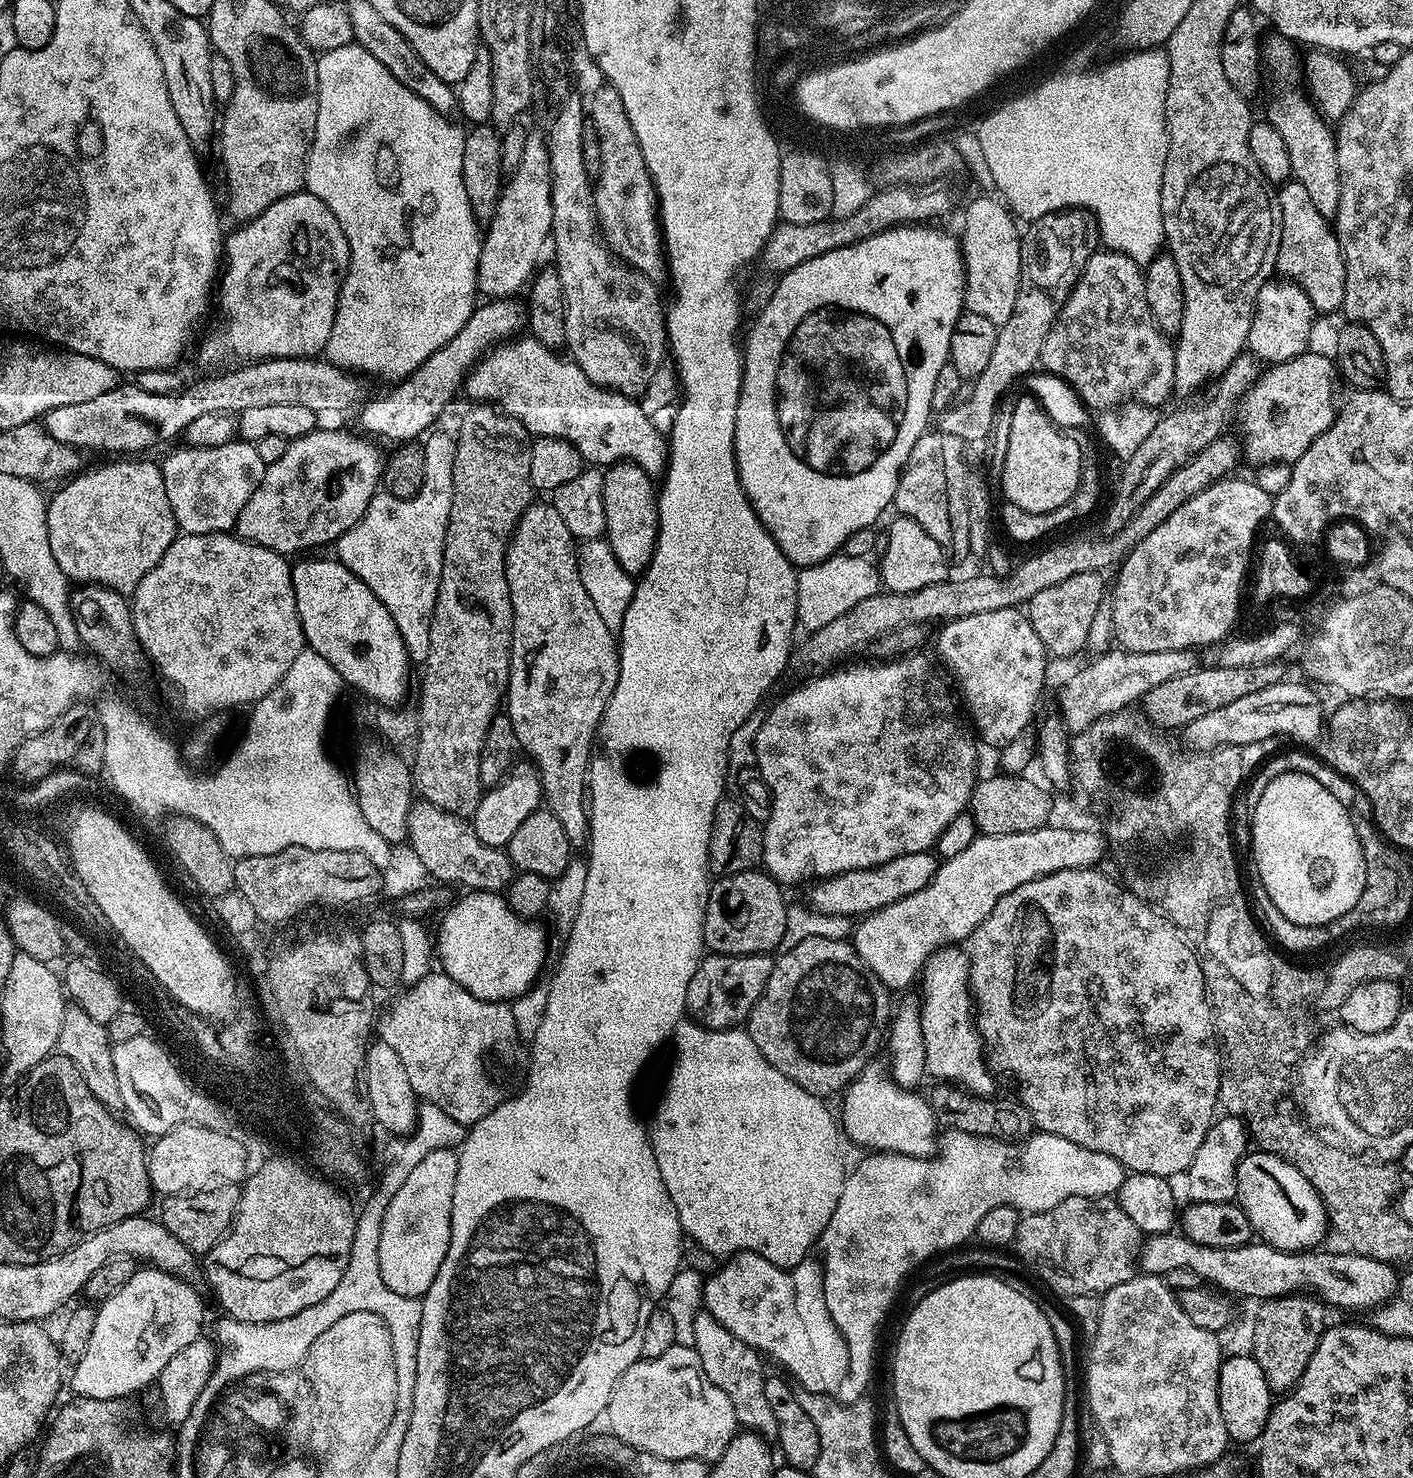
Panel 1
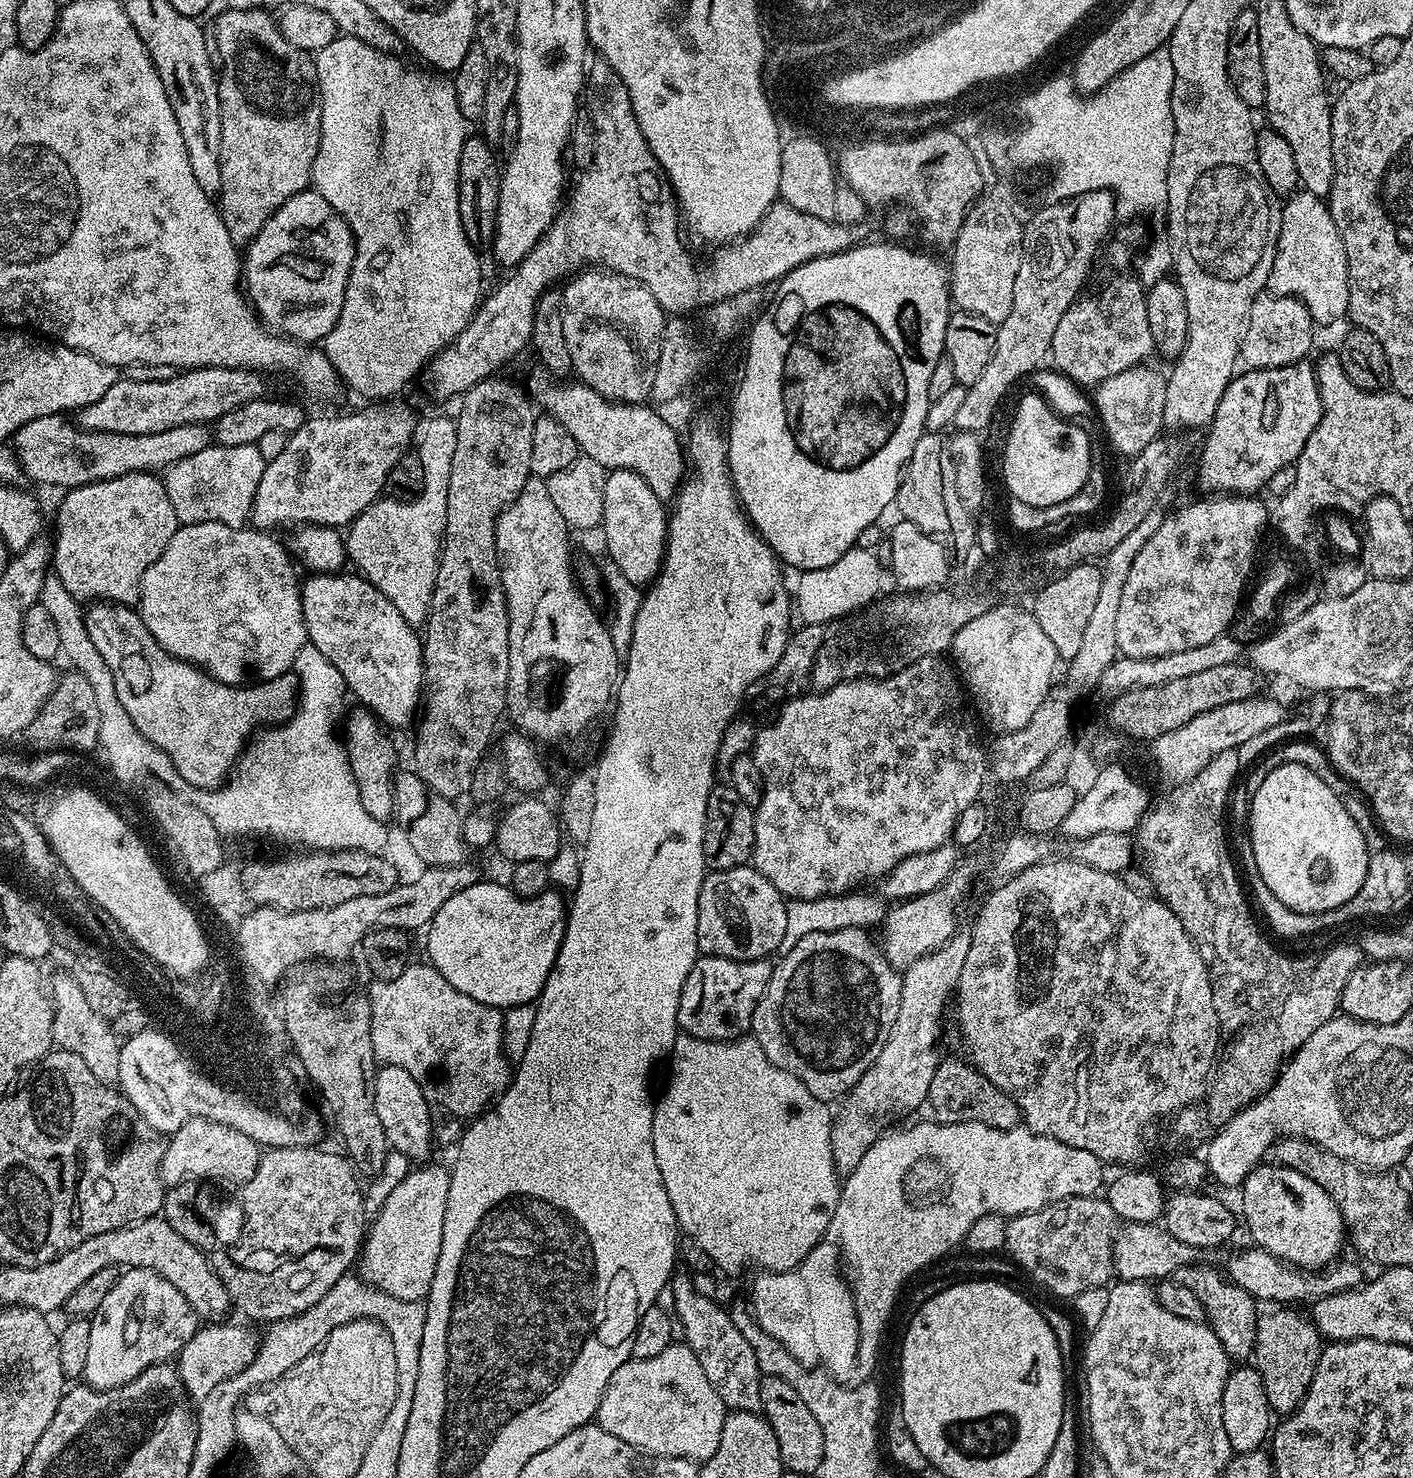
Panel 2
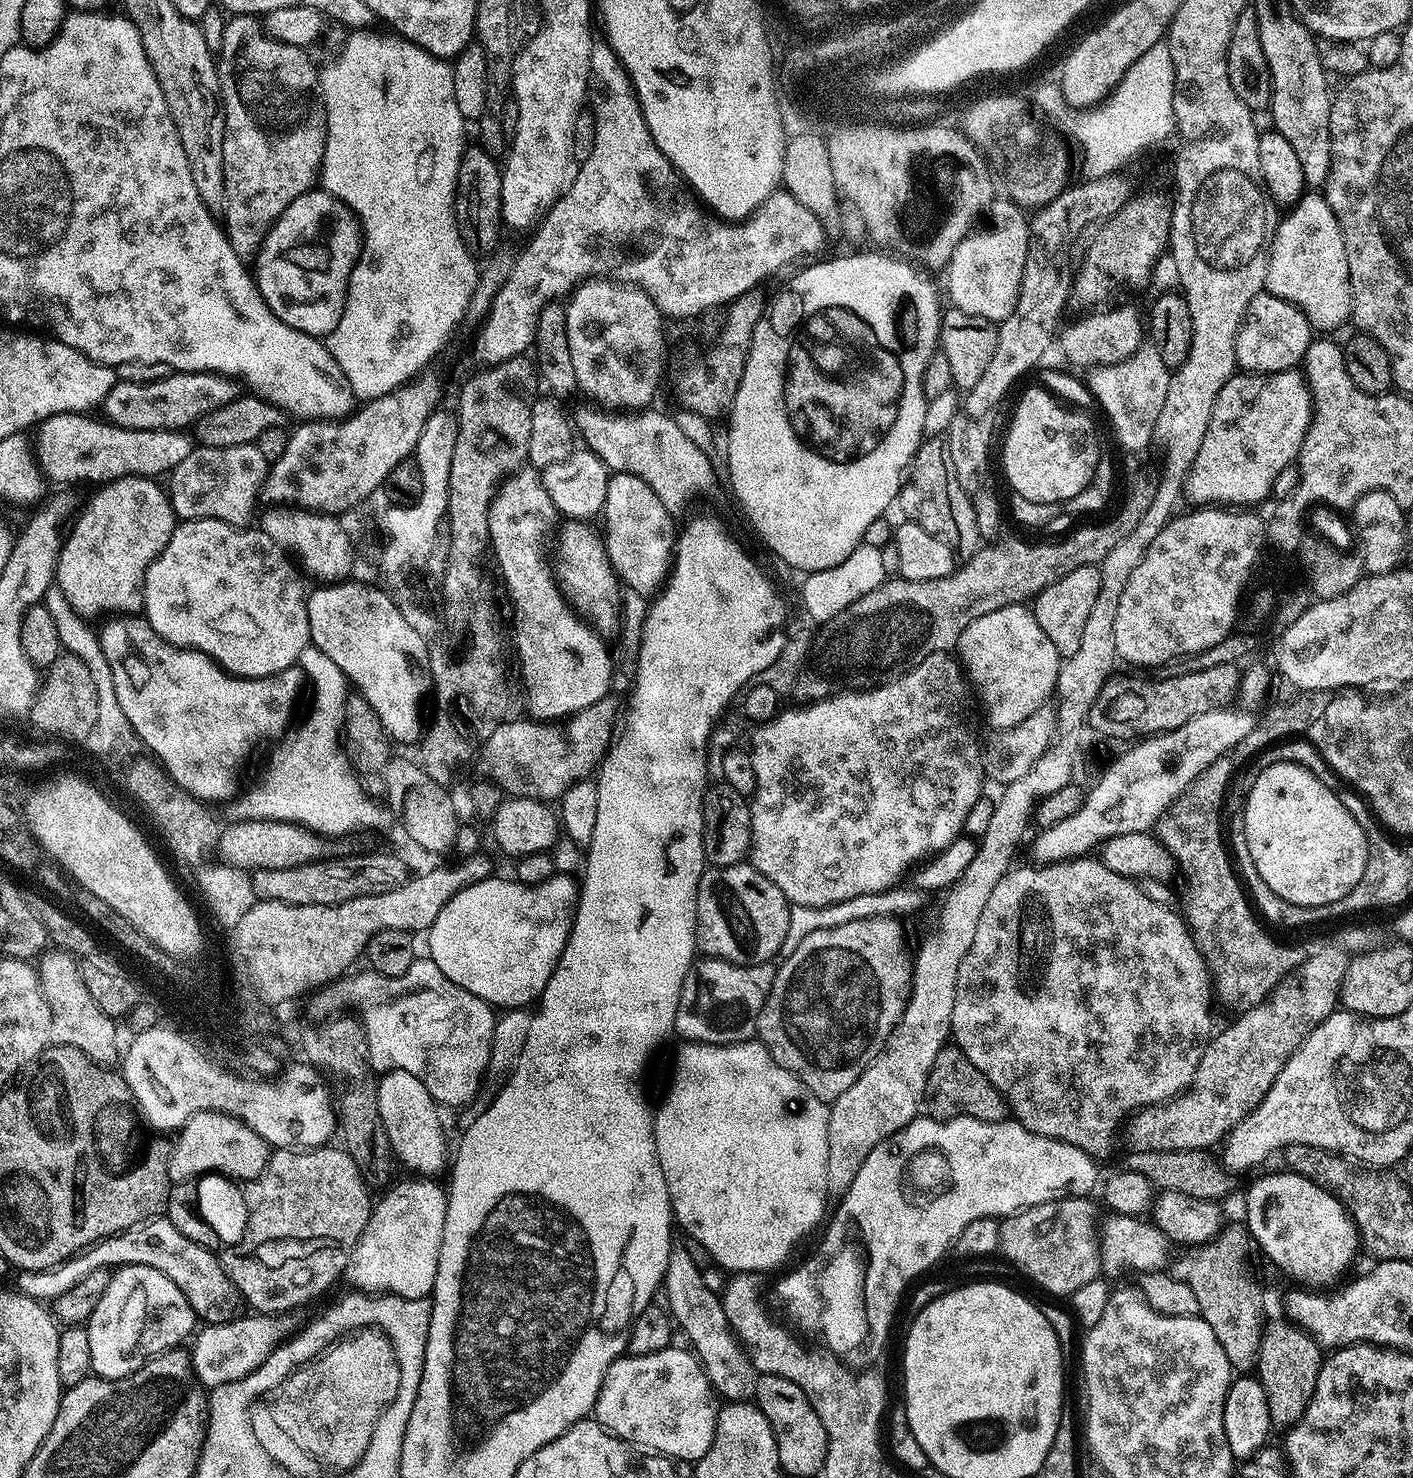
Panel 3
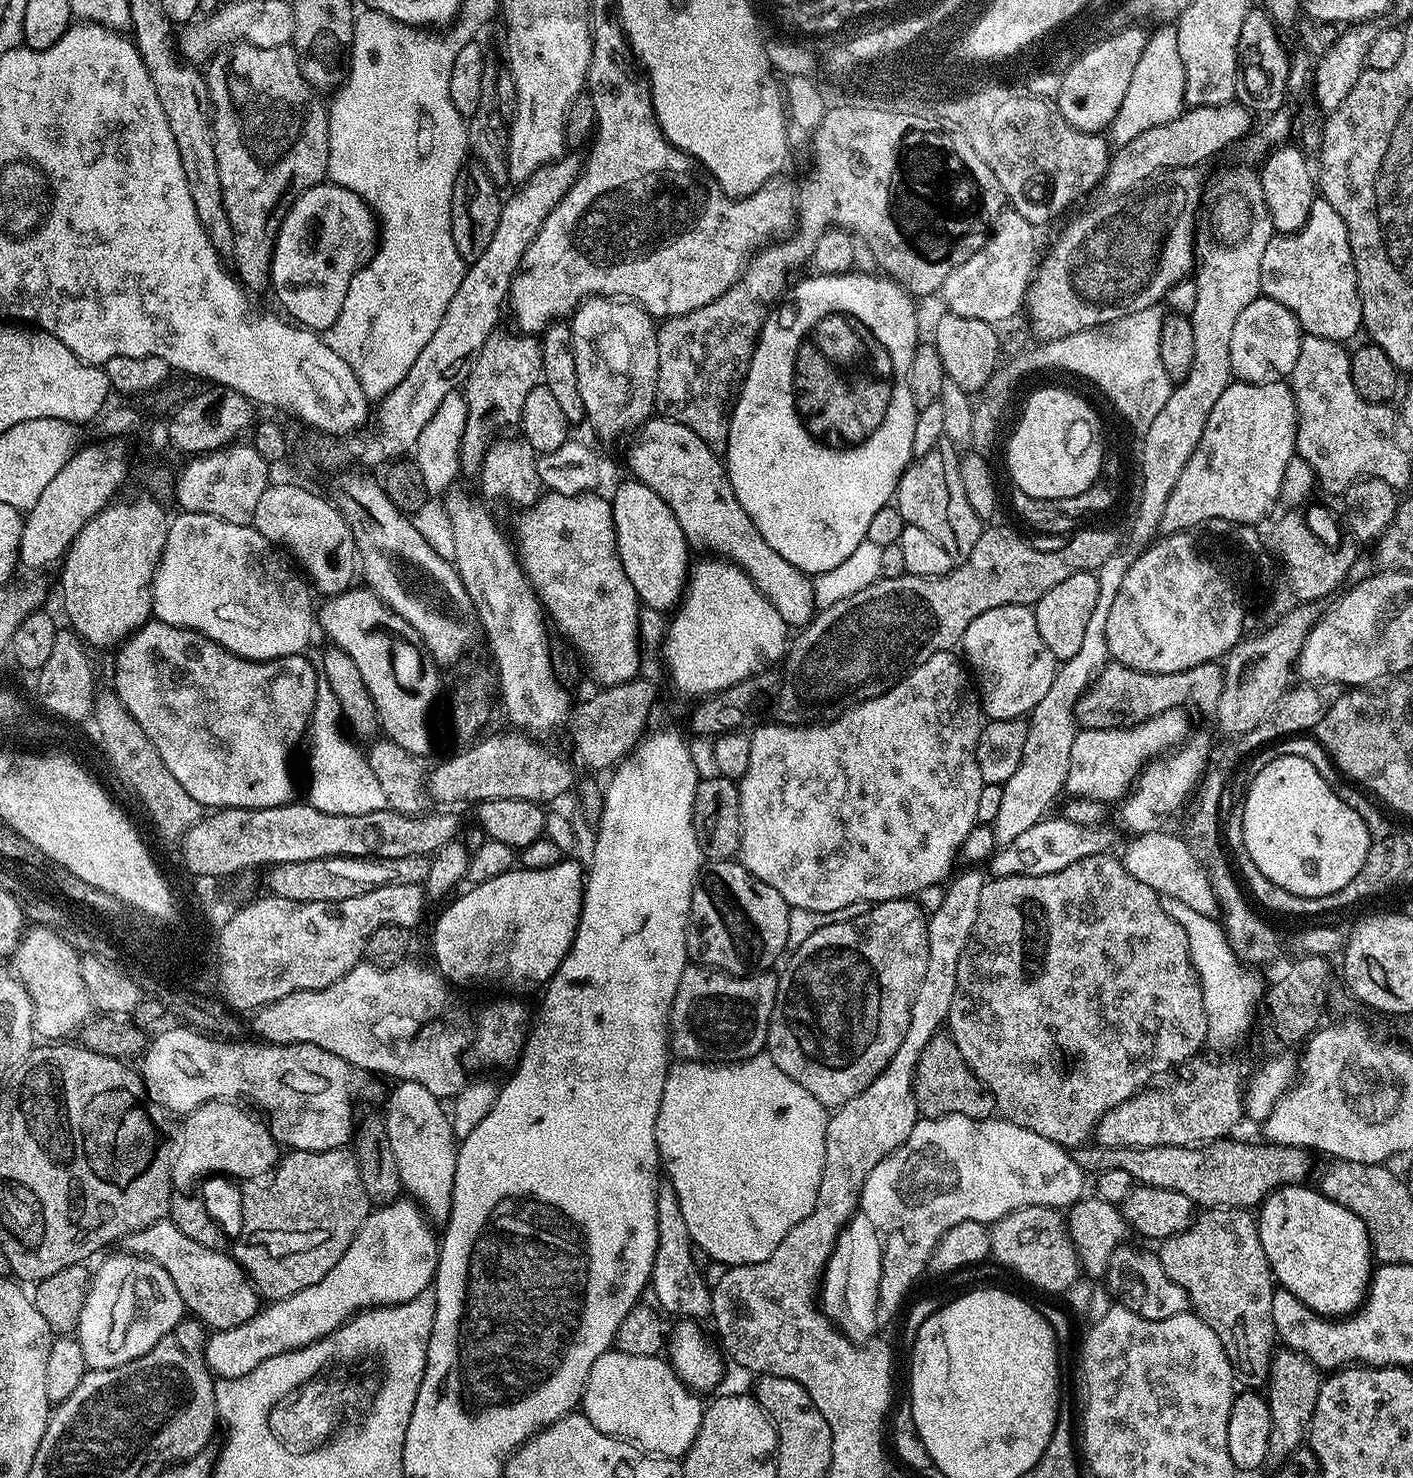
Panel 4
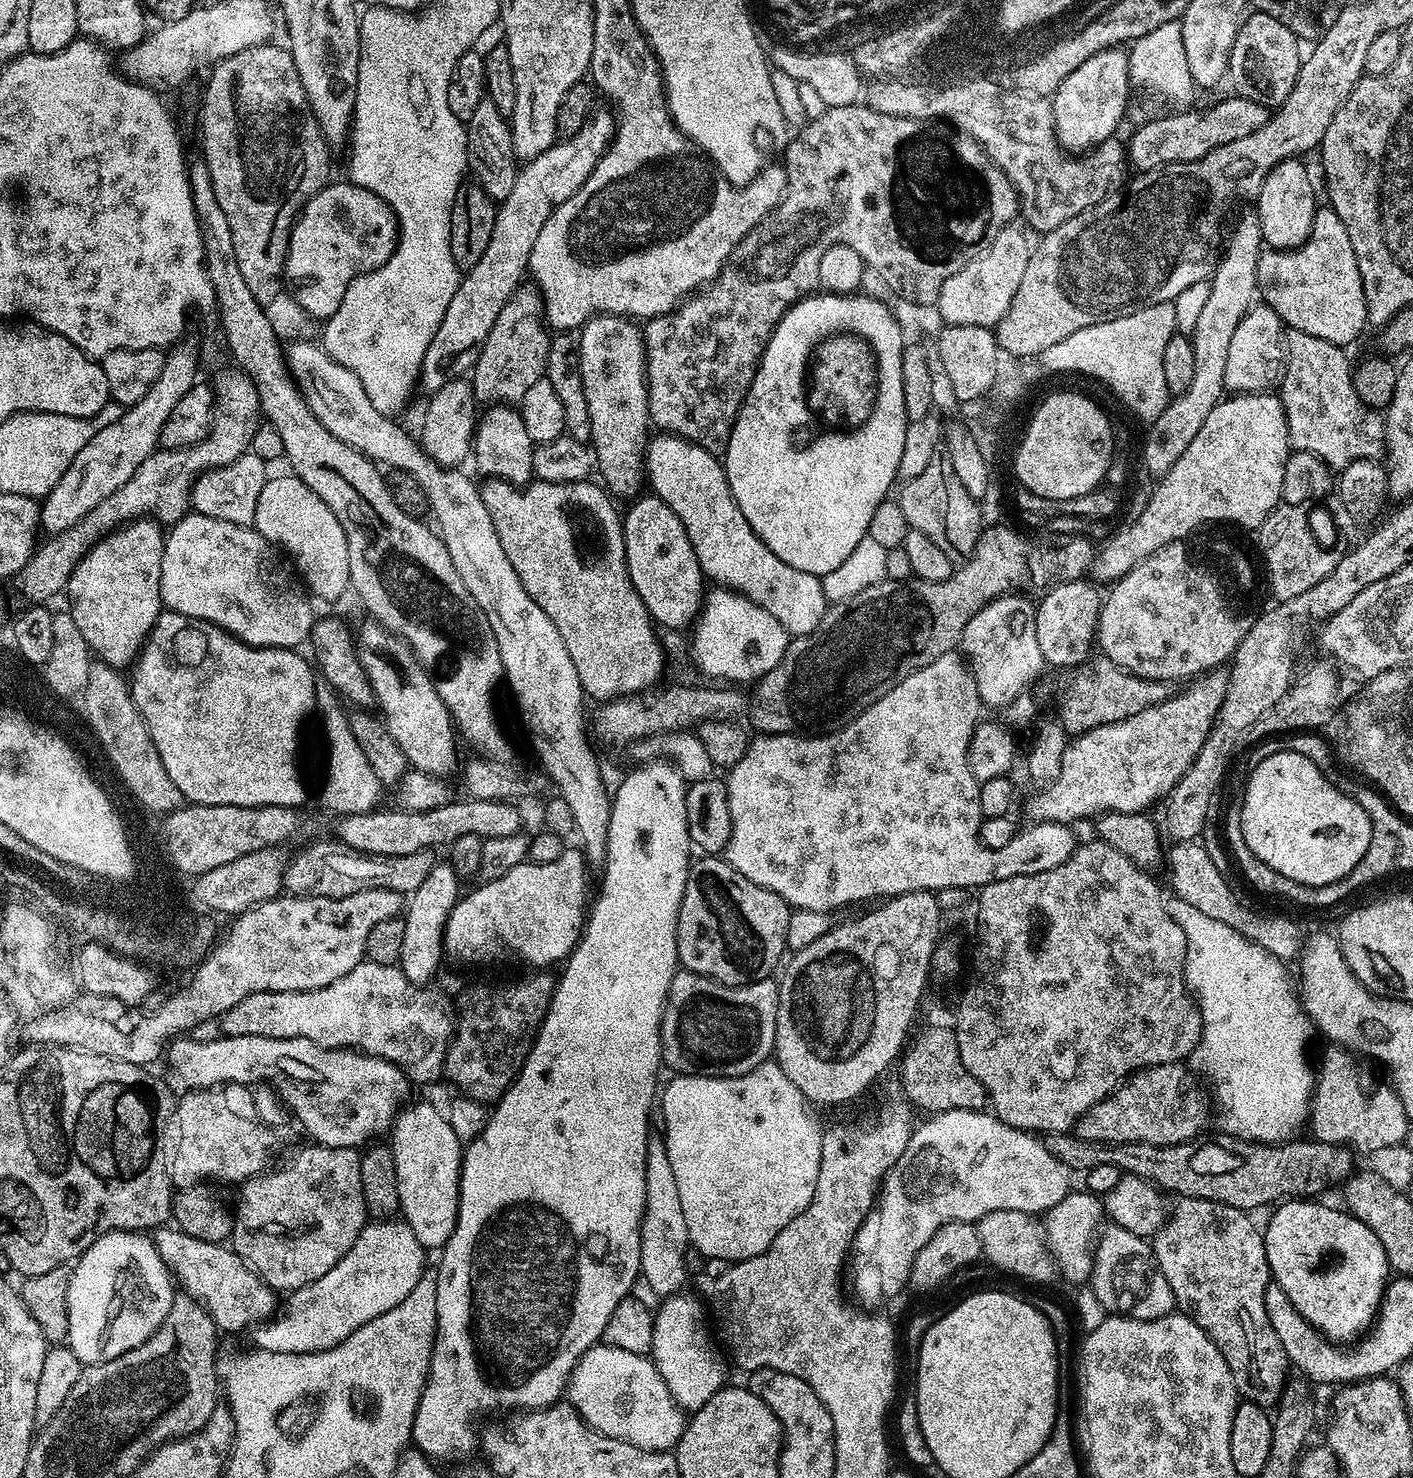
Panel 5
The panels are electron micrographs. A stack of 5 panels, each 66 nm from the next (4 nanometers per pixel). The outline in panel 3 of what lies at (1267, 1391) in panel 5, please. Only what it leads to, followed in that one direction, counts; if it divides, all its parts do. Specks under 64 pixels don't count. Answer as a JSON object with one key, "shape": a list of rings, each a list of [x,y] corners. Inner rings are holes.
{"shape":[[[1232,1224],[1221,1227],[1212,1239],[1204,1244],[1188,1246],[1180,1257],[1170,1264],[1170,1274],[1176,1280],[1184,1280],[1198,1301],[1201,1318],[1210,1322],[1210,1330],[1222,1342],[1226,1358],[1237,1373],[1248,1374],[1257,1367],[1260,1339],[1266,1325],[1264,1296],[1260,1284],[1252,1273],[1254,1241],[1245,1225]]]}

